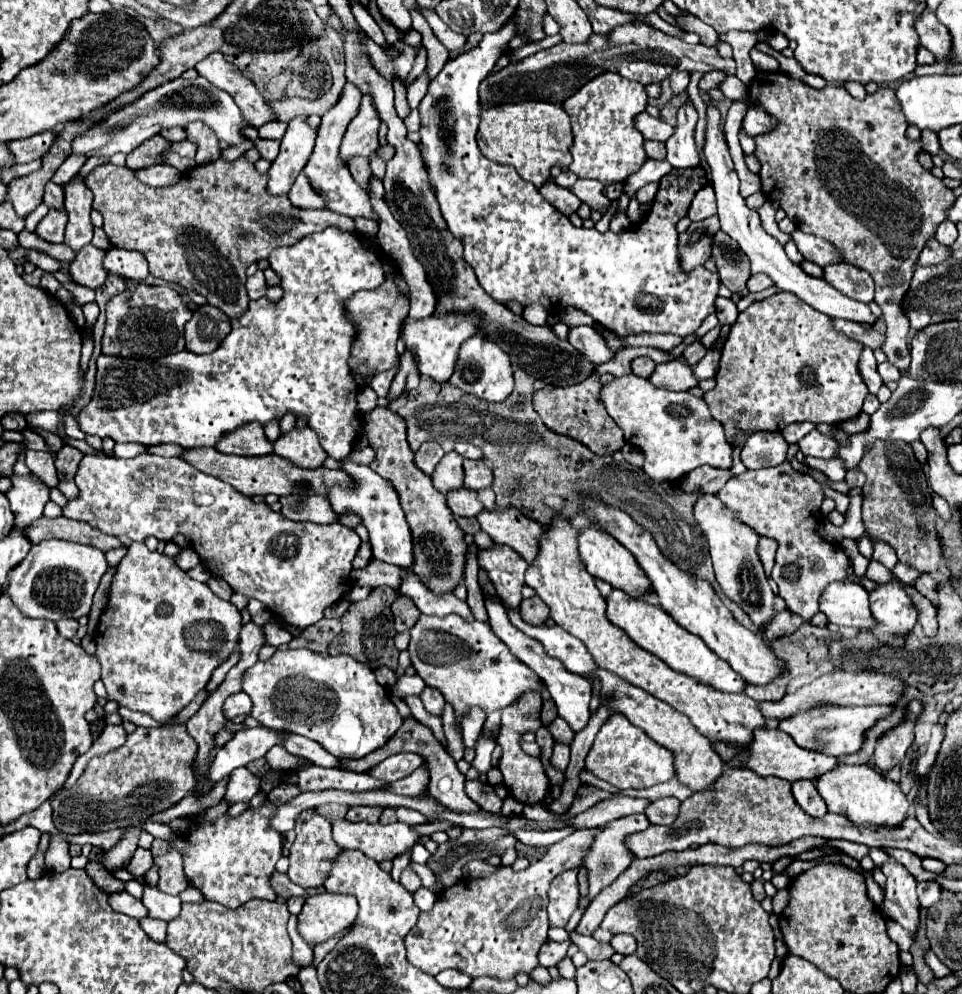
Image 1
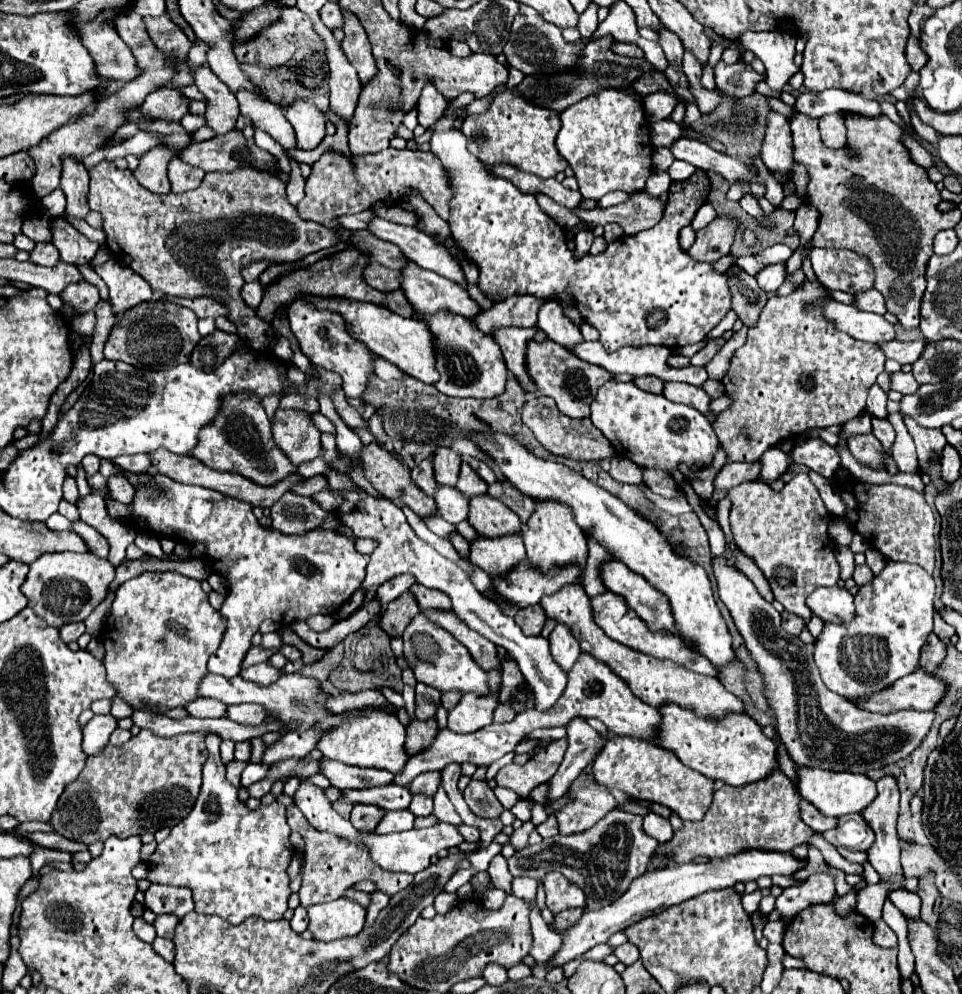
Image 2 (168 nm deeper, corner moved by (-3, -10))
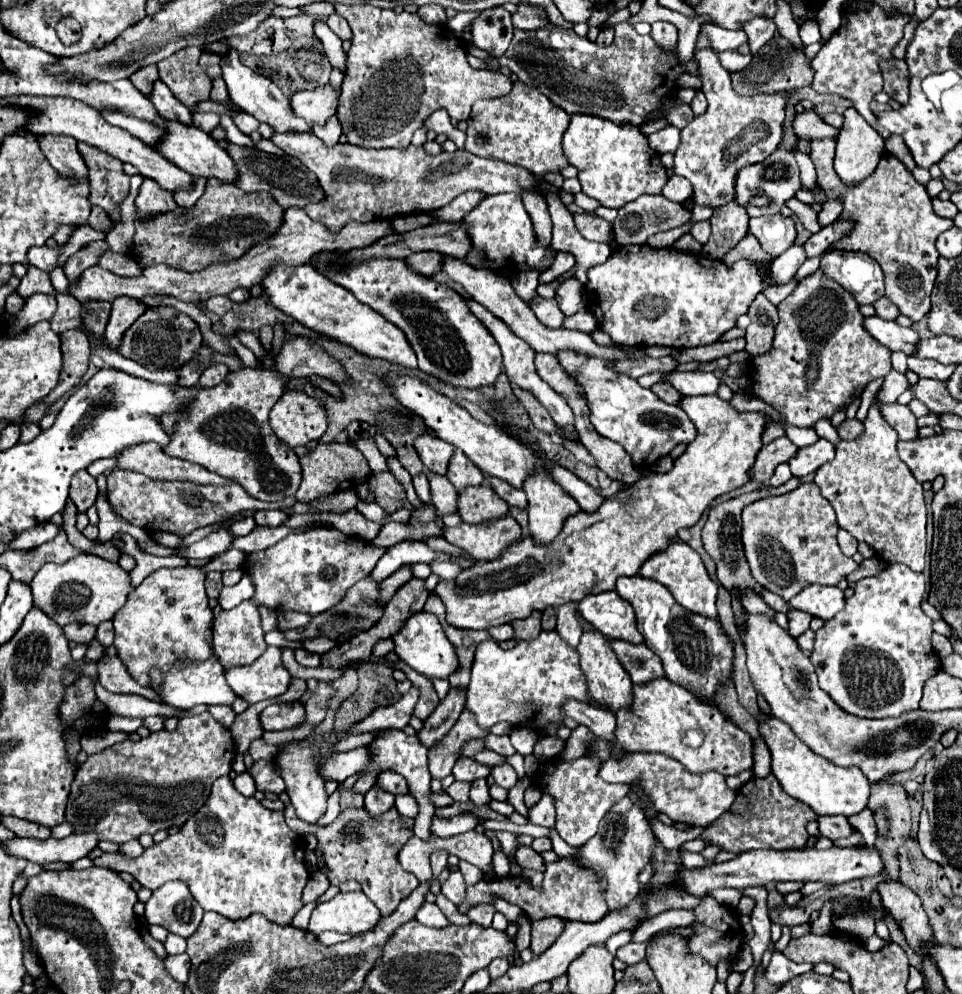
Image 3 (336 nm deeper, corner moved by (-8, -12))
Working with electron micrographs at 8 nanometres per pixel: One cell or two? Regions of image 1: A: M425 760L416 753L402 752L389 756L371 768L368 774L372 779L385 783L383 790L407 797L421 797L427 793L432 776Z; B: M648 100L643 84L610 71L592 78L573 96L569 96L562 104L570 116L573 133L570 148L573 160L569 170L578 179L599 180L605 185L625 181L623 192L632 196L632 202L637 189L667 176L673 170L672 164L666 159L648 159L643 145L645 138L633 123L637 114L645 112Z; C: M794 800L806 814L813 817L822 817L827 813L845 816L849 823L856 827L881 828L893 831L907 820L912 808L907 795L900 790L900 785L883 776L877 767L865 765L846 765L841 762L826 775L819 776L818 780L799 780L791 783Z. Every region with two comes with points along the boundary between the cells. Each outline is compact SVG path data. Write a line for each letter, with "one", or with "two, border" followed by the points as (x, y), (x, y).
A: two, border (423, 766), (417, 767), (403, 777), (385, 783)
B: two, border (649, 159), (637, 171), (625, 181)
C: two, border (815, 782), (815, 788), (825, 803), (828, 812)

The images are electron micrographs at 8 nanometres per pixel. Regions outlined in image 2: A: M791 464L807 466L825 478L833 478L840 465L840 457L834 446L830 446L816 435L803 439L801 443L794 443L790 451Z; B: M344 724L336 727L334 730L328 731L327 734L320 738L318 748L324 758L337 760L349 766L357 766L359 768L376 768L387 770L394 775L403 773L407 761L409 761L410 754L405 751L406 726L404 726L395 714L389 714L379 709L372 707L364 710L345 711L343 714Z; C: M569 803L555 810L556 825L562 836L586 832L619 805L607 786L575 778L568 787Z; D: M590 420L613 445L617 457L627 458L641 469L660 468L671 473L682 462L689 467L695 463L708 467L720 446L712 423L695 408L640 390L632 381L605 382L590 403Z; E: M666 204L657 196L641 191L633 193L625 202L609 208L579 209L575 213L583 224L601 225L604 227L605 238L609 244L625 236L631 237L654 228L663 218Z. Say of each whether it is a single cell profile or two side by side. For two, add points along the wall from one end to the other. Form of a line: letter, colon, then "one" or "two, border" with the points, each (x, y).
A: one
B: one
C: one
D: one
E: two, border (603, 226), (612, 221), (622, 229), (624, 236)

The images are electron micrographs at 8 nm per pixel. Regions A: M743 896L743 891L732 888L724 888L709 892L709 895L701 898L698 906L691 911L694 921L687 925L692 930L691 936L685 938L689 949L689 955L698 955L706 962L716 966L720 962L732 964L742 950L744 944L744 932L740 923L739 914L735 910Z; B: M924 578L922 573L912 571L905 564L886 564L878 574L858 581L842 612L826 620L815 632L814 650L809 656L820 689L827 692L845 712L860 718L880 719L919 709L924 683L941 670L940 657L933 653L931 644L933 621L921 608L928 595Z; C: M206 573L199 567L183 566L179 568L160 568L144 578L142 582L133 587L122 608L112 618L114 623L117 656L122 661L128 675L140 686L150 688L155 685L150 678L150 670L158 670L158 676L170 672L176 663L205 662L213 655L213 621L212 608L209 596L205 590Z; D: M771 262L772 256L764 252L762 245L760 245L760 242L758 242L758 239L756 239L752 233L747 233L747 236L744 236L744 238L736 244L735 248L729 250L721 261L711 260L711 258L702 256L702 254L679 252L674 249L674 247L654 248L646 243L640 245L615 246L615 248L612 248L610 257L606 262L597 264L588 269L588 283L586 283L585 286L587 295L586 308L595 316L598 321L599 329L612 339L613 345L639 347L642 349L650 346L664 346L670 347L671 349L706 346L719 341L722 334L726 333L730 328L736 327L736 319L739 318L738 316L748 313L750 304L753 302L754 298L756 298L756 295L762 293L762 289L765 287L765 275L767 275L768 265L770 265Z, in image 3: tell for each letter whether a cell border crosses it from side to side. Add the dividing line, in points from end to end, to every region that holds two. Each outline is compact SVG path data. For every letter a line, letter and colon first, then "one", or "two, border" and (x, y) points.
A: two, border (709, 895), (711, 894), (720, 902), (735, 908)
B: one
C: one
D: two, border (721, 261), (730, 265), (736, 260), (743, 258), (756, 259), (762, 261), (767, 266)

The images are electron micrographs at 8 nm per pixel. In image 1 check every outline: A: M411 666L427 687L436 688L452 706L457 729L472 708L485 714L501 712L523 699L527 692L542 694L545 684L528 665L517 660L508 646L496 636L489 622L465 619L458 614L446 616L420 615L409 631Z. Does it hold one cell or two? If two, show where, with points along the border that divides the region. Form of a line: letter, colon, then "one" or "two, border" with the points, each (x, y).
A: one

